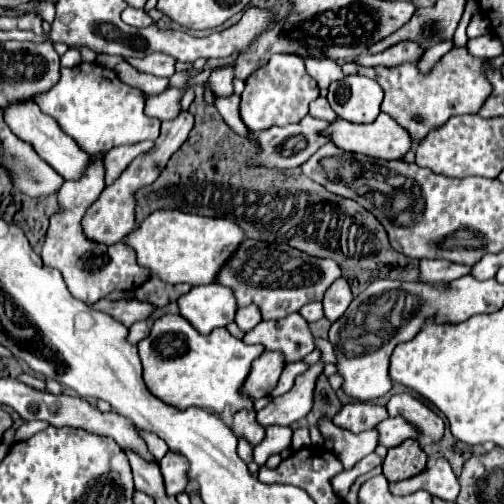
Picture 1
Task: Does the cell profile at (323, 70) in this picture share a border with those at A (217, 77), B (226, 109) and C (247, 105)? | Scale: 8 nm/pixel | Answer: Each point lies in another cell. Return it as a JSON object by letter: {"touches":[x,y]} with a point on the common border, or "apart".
{"A":"apart","B":"apart","C":{"touches":[310,75]}}

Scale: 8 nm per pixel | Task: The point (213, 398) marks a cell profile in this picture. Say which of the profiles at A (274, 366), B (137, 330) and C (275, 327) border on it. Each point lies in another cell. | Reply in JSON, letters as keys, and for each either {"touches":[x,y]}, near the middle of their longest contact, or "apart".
{"A":{"touches":[247,376]},"B":{"touches":[148,335]},"C":{"touches":[254,343]}}

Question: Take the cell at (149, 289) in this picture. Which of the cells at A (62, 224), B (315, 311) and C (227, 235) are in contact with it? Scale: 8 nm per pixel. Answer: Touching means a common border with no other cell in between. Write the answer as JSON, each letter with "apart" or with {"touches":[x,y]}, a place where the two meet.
{"A":{"touches":[143,282]},"B":"apart","C":{"touches":[171,283]}}

